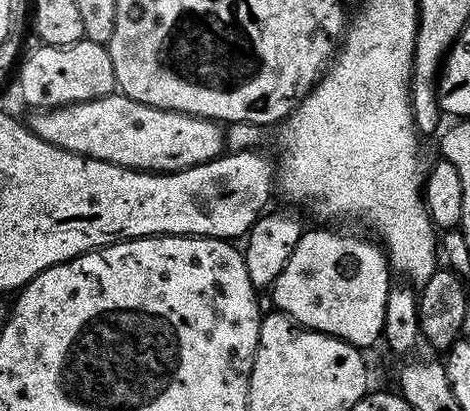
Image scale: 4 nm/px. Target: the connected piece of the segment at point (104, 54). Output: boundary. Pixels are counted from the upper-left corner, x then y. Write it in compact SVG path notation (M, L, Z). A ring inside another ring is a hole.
M85 39L74 45L42 45L21 62L18 89L22 97L35 110L53 109L59 105L74 105L78 101L91 101L115 92L114 72L110 50L106 45Z

